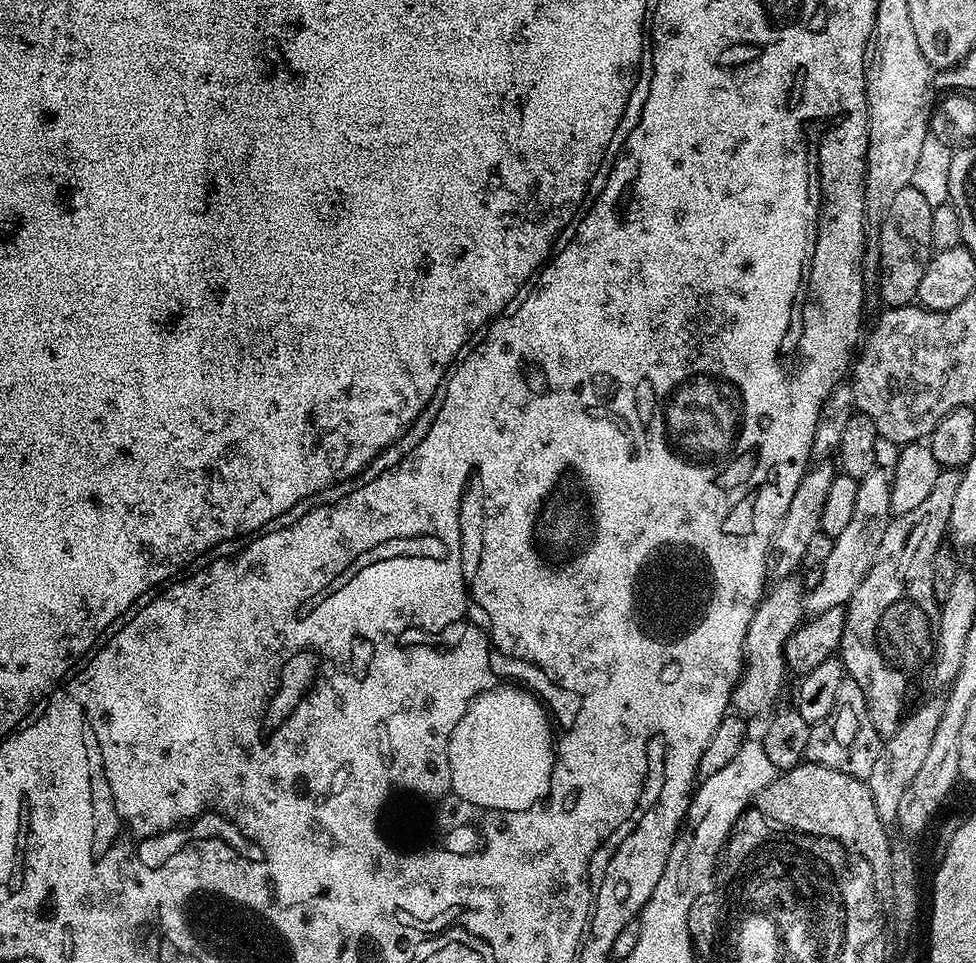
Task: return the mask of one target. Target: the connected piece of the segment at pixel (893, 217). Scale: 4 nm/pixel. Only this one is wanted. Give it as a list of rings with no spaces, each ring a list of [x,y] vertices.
[[[909,186],[898,190],[898,194],[890,198],[890,206],[880,219],[878,291],[887,307],[905,308],[916,300],[922,274],[926,274],[926,266],[931,262],[934,251],[930,242],[932,209],[921,190]]]

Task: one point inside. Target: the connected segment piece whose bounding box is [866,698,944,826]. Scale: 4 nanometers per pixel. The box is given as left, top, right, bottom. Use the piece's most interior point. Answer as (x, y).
(901, 755)

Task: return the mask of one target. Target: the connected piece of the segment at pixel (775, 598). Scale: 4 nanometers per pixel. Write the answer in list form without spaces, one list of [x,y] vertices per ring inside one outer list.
[[[795,575],[786,576],[775,581],[777,584],[767,589],[766,595],[750,618],[750,626],[744,639],[744,667],[736,689],[732,692],[731,707],[745,717],[753,718],[776,696],[780,682],[786,677],[784,662],[784,643],[790,638],[795,628],[799,628],[805,619],[804,596],[802,584]]]

